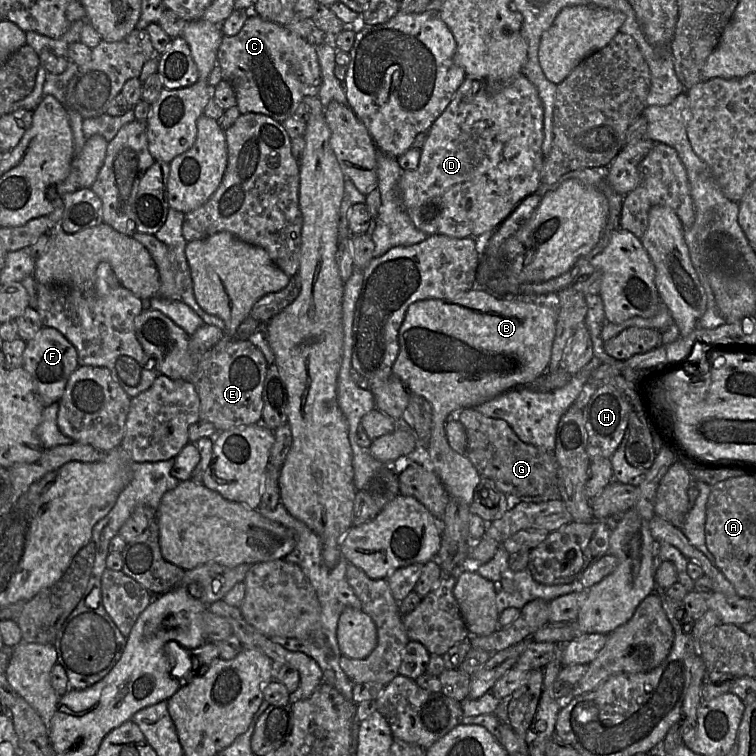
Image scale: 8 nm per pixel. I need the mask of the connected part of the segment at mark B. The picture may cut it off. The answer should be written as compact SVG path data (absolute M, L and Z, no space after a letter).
M478 286L454 298L428 298L408 307L399 329L399 352L391 372L401 380L410 394L421 396L431 404L432 427L426 462L450 498L469 506L481 476L465 453L458 453L449 446L445 433L447 419L463 408L477 407L542 375L550 363L556 322L557 308L551 300L504 298Z

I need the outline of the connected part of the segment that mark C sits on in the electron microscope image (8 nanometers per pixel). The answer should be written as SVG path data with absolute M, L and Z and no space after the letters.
M250 13L242 29L234 36L222 36L217 52L217 64L222 79L233 88L236 106L241 114L260 113L280 123L293 116L300 101L306 96L317 96L321 76L315 46L308 40L290 33L283 26L261 19Z

